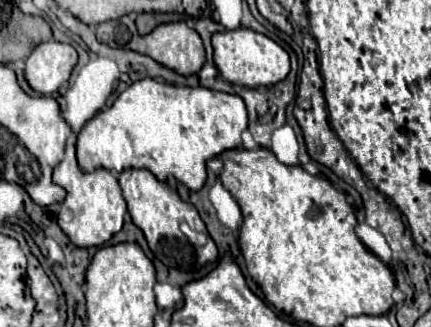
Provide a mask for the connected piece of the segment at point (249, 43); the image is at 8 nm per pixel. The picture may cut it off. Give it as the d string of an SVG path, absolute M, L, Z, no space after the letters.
M247 27L215 33L213 51L215 51L215 65L221 77L233 85L243 85L243 87L273 85L273 83L283 81L289 73L287 51L281 45L277 45L273 39L269 39L267 35L247 29Z

